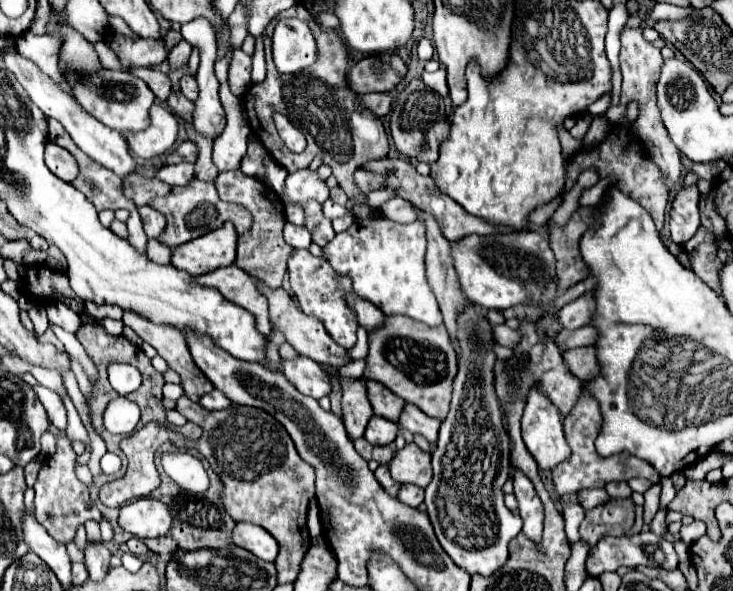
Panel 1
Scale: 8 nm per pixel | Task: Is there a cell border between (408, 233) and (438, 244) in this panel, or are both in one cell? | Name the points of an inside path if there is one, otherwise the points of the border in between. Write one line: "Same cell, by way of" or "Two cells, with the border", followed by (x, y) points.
Two cells, with the border (416, 221), (421, 221), (426, 228), (428, 242), (425, 260), (426, 277), (431, 290), (435, 293), (444, 318), (444, 324)

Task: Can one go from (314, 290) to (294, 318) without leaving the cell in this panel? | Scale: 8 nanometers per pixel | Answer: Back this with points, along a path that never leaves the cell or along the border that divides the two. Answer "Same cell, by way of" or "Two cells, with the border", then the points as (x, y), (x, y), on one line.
Two cells, with the border (291, 293), (295, 297), (298, 307), (305, 314), (320, 318), (331, 338), (348, 351)

